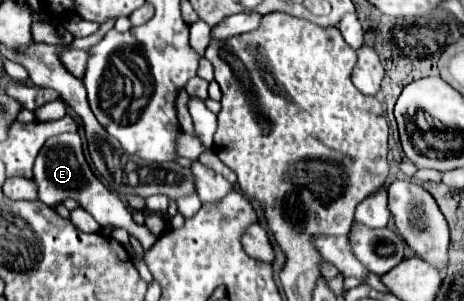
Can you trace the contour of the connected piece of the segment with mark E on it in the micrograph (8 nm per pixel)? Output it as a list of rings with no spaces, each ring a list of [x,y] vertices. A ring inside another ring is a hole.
[[[65,133],[65,135],[57,135],[53,139],[49,139],[49,143],[45,143],[45,147],[39,151],[35,167],[33,167],[33,181],[37,185],[37,195],[39,201],[43,201],[49,207],[55,207],[57,203],[65,201],[67,197],[75,199],[87,213],[91,213],[95,217],[95,221],[101,227],[123,227],[127,229],[133,237],[137,237],[143,245],[143,249],[147,251],[153,243],[155,243],[155,235],[145,227],[145,225],[137,225],[131,217],[131,211],[123,205],[123,201],[119,199],[117,193],[109,191],[91,171],[89,163],[83,157],[83,147],[81,147],[81,137],[79,133]]]

